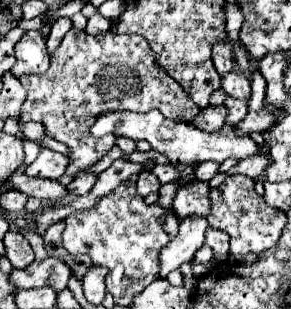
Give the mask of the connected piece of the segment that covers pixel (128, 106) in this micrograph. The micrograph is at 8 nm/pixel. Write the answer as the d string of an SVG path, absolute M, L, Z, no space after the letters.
M72 29L54 55L50 55L50 69L46 73L22 75L18 79L28 89L20 119L42 123L46 135L72 149L72 159L66 169L68 175L94 165L116 144L117 136L113 133L102 137L90 135L90 123L94 123L102 111L160 109L168 119L184 123L190 123L200 111L186 91L156 67L154 53L142 35L118 35L112 31L104 35L84 35L84 31L80 31L80 35L76 35Z

